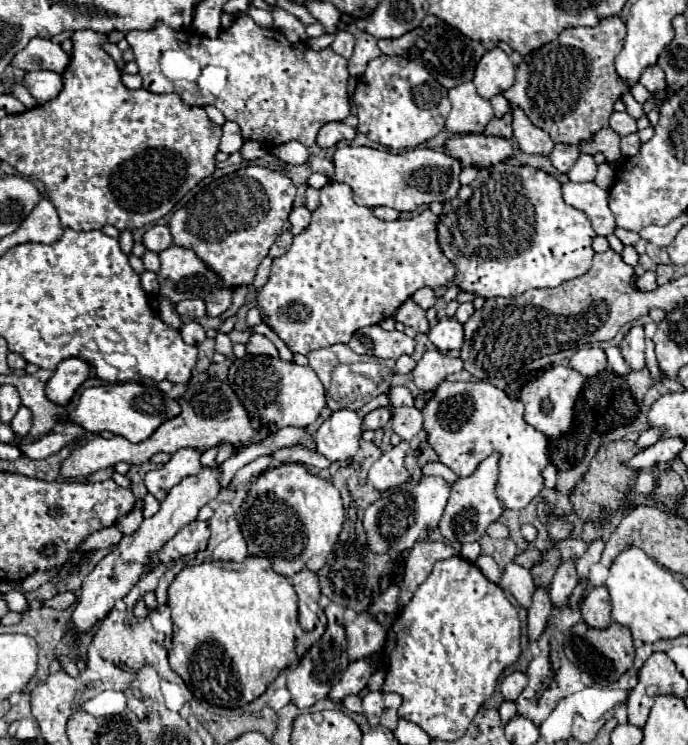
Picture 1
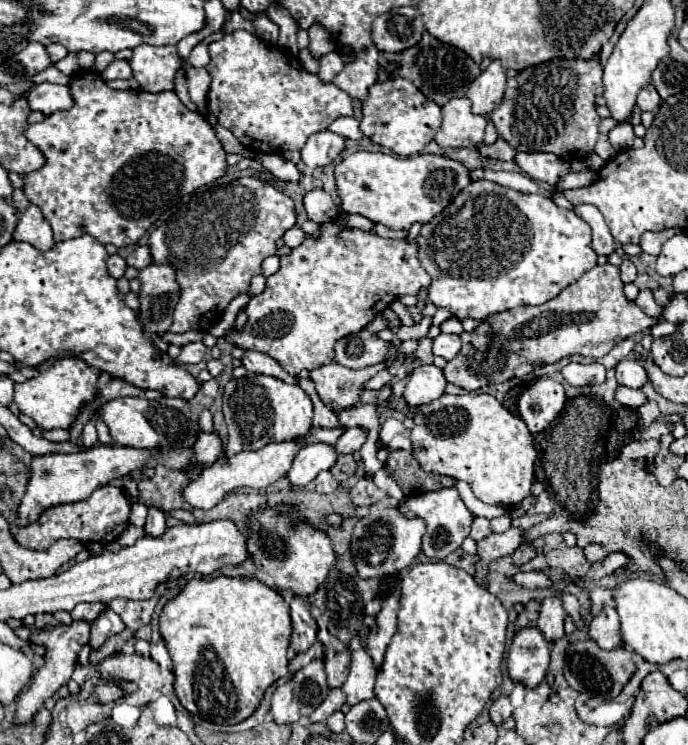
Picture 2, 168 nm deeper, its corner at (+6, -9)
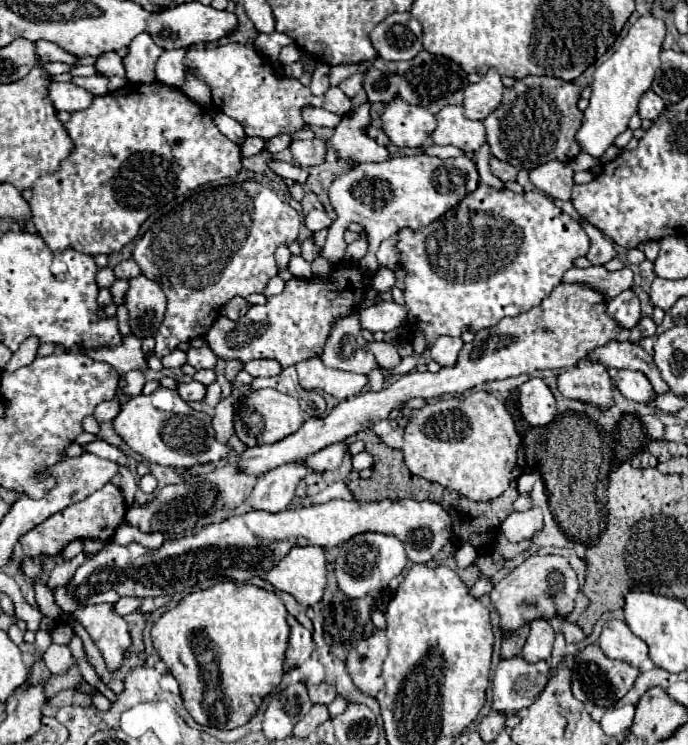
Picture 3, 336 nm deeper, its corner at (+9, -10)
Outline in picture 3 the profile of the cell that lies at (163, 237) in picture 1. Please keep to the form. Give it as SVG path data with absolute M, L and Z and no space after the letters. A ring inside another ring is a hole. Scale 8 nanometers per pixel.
M127 259L127 261L121 261L117 267L115 267L115 275L117 279L133 279L141 273L139 265L135 263L135 259Z

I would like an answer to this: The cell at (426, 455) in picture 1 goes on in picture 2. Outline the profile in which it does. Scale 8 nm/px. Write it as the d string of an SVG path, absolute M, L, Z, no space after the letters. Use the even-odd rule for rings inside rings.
M380 442L380 444L382 444L382 448L388 450L388 460L384 466L390 472L390 476L398 482L404 496L414 496L420 492L432 492L432 488L456 486L454 478L424 472L410 450L392 450L384 442Z

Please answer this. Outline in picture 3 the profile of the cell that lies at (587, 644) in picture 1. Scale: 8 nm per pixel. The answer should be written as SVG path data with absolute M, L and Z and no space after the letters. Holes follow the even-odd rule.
M587 645L573 659L571 691L573 691L575 699L579 699L579 701L589 701L589 703L601 705L601 707L611 707L633 687L637 675L639 675L637 667L633 667L633 665L625 663L625 661L605 657L603 651L599 649L599 645Z

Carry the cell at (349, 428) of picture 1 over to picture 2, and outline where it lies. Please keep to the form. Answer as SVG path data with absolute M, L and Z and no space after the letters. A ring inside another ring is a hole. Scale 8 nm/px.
M322 442L310 444L296 454L286 478L290 480L292 486L304 488L318 476L318 472L330 470L334 466L336 458L338 458L338 454L336 454L334 446L328 446Z

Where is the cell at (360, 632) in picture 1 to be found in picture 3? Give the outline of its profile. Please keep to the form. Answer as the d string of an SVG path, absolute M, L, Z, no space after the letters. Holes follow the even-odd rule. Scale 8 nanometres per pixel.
M317 683L317 685L309 685L309 695L311 695L311 701L313 703L323 703L323 705L329 705L335 697L337 697L337 691L331 683Z

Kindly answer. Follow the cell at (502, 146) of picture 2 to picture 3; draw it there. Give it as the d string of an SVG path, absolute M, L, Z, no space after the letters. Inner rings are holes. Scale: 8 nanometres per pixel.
M489 157L489 165L491 165L491 173L495 177L499 177L501 181L515 181L515 175L517 175L517 169L505 161L499 161L497 157Z

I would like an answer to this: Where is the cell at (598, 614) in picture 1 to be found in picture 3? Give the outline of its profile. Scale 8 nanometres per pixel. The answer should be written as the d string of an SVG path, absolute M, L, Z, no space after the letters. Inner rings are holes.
M613 619L605 623L599 637L599 647L607 657L627 661L633 667L639 667L641 661L647 659L647 645L637 635L633 635L623 621Z

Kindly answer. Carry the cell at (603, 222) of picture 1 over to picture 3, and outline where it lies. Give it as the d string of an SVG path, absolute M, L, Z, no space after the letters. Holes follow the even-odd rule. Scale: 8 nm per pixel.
M581 217L581 227L585 229L585 233L589 235L591 239L591 249L587 253L587 259L593 263L593 265L605 265L609 259L615 257L615 251L613 251L613 243L595 227L591 225L585 217Z

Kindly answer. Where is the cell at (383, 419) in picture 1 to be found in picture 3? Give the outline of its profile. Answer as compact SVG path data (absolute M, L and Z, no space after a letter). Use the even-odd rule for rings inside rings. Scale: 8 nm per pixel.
M339 441L339 443L333 443L329 447L325 447L323 451L311 455L305 459L307 467L311 467L313 471L333 471L341 465L343 457L349 453L349 447L345 441Z

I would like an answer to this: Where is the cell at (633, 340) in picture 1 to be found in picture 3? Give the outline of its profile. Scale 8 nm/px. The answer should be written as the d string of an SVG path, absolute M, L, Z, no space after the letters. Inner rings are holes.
M619 369L615 375L615 387L621 391L625 399L631 399L637 403L647 403L655 397L649 379L639 371Z

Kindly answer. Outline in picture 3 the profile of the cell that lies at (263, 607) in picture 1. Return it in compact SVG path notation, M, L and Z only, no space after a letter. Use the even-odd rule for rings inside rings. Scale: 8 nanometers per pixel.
M221 581L209 589L189 593L153 623L153 647L179 681L185 709L199 725L217 729L235 729L245 725L257 713L263 697L281 683L289 639L289 625L285 617L287 609L275 593L249 583L237 585L233 581Z

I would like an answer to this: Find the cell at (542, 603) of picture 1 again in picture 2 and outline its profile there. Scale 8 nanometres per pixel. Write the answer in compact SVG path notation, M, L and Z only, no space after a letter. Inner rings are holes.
M524 628L516 634L508 652L508 676L514 684L536 688L546 676L550 648L538 628Z

